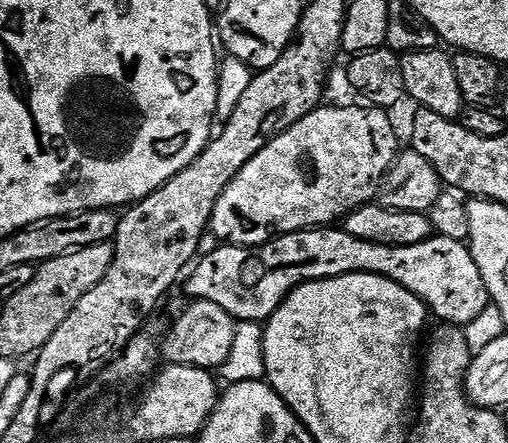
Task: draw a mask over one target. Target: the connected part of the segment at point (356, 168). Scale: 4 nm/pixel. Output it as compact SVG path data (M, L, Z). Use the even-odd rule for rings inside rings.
M319 106L299 122L281 132L223 190L213 211L211 232L229 246L256 246L287 232L320 228L344 221L359 206L378 199L381 182L399 155L397 132L389 121L390 113L372 106L325 108Z

